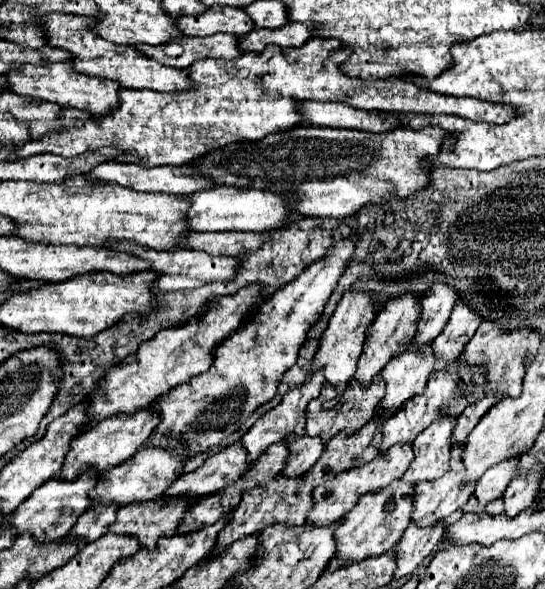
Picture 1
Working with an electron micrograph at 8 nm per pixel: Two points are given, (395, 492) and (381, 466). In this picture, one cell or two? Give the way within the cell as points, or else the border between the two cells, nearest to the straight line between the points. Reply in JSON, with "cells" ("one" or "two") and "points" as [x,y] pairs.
{"cells":"two","points":[[341,522],[345,514],[356,506],[361,496],[372,493],[372,491],[382,490],[384,487],[389,486],[393,480],[402,479]]}

